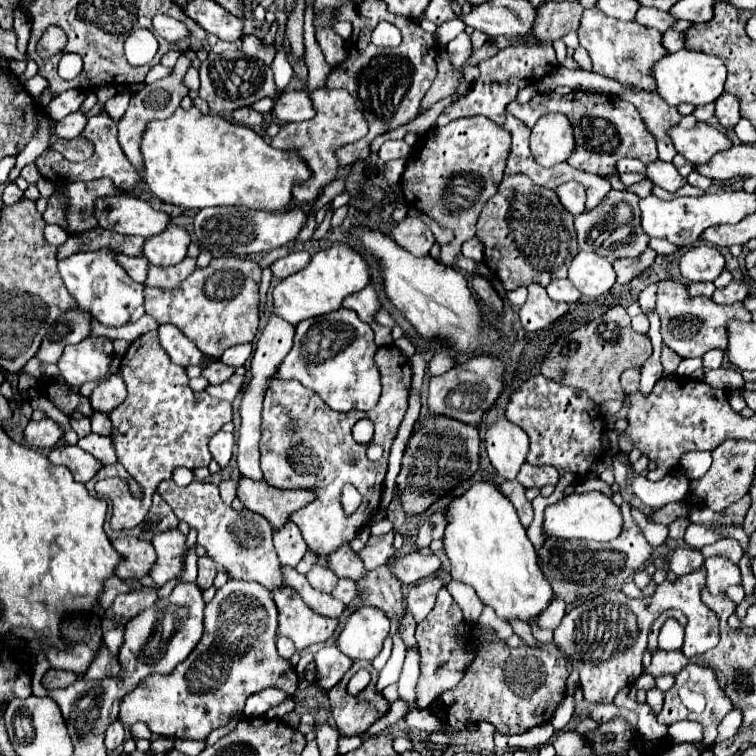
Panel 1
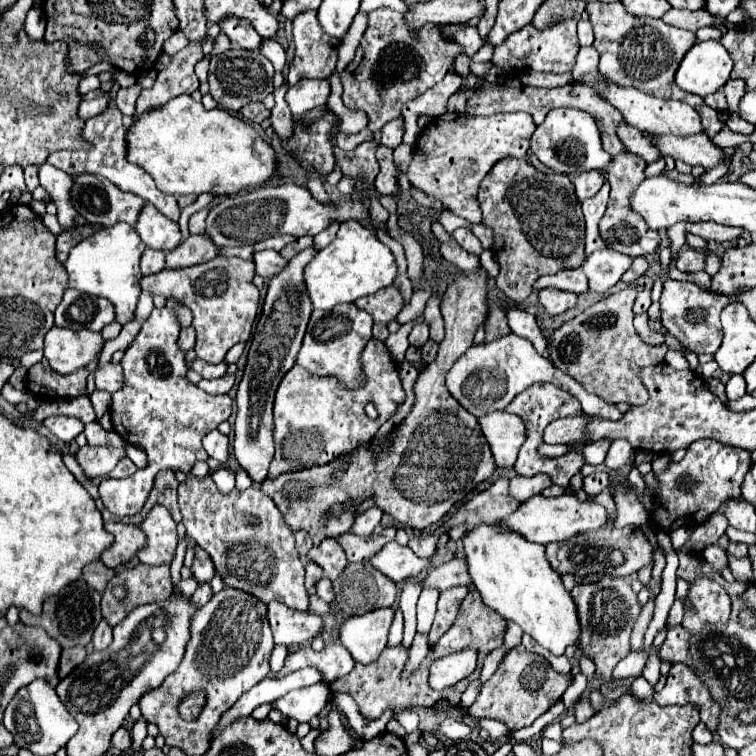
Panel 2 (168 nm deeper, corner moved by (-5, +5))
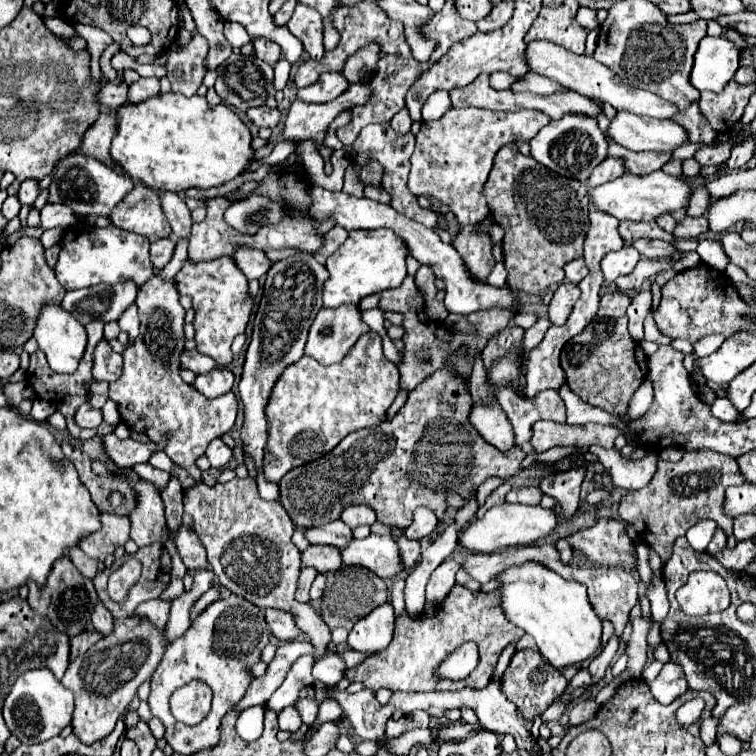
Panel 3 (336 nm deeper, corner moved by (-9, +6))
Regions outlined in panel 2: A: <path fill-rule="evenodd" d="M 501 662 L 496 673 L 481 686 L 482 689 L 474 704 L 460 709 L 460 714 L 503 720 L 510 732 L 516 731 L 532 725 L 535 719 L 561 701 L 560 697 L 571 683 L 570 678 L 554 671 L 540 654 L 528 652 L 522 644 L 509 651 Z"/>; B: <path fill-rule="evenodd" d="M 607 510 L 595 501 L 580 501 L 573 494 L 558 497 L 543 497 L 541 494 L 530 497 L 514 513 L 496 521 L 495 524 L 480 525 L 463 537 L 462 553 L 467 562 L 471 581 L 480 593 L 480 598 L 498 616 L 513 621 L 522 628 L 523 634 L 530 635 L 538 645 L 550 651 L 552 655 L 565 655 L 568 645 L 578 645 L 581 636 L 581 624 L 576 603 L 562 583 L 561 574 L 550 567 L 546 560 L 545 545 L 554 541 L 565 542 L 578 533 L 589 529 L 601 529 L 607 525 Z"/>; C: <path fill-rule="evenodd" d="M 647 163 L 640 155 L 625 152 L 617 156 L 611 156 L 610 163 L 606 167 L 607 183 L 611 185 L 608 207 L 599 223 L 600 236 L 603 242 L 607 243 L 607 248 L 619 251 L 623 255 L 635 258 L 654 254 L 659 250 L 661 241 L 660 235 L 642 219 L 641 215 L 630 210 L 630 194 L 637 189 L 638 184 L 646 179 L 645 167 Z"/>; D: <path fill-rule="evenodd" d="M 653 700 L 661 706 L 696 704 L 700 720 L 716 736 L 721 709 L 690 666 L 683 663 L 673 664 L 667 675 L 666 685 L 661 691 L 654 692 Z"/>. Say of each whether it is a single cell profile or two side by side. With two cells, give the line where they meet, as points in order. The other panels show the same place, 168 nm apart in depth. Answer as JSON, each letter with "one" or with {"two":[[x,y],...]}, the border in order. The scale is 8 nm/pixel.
{"A":"one","B":{"two":[[496,523],[501,529],[511,529],[528,540],[538,542],[544,546]]},"C":"one","D":"one"}

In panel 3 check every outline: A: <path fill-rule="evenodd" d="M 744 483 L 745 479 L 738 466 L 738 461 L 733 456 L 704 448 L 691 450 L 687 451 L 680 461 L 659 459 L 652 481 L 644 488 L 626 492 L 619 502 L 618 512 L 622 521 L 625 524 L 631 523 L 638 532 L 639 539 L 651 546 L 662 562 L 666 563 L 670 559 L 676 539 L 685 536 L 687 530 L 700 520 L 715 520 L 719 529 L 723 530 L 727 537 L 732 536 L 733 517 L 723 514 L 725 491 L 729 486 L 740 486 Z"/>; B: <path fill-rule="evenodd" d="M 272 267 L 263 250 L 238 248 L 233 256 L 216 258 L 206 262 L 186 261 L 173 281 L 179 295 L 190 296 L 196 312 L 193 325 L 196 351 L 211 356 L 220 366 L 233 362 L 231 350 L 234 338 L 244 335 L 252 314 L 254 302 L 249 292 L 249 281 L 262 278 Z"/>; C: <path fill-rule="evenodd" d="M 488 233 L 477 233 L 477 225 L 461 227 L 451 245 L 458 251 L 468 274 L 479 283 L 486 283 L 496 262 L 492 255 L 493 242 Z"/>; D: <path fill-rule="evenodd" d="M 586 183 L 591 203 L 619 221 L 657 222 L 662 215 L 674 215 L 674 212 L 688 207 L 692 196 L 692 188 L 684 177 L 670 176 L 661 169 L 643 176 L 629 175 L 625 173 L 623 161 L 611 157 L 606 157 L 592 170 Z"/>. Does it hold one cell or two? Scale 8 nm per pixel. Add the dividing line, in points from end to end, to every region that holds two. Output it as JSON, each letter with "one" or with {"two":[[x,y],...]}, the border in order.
{"A":"one","B":{"two":[[230,258],[238,269],[249,280]]},"C":"one","D":{"two":[[624,173],[606,181],[589,189]]}}

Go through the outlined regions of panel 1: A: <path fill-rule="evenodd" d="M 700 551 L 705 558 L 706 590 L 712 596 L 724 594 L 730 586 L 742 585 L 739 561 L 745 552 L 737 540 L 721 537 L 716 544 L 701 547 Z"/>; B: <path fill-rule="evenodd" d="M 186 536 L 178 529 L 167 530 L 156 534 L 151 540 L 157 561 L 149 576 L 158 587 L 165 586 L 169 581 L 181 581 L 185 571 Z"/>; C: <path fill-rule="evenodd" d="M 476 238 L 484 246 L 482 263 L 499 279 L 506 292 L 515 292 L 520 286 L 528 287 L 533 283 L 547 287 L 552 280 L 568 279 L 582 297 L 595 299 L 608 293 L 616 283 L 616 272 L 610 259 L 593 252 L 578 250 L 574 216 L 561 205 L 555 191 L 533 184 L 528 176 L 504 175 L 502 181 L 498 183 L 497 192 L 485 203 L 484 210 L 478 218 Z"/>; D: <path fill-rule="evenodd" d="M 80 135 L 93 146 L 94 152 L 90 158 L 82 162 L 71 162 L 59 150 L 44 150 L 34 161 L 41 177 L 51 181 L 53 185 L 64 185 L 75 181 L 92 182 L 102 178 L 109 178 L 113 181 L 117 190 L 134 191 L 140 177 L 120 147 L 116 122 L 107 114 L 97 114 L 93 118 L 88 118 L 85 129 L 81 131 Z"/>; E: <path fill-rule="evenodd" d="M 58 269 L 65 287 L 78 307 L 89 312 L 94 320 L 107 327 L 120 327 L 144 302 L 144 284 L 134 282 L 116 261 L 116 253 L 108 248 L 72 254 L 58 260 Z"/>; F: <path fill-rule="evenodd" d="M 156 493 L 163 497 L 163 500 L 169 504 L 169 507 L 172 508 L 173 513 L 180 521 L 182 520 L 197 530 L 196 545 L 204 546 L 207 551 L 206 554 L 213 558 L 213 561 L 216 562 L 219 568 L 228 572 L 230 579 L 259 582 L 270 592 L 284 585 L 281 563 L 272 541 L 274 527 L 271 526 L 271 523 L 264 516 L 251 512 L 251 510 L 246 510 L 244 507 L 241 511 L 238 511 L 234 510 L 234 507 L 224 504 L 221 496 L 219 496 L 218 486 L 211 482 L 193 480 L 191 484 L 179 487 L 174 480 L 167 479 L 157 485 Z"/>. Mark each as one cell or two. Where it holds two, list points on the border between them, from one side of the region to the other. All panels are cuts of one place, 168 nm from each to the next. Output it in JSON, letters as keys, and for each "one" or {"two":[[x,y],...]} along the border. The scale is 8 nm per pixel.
{"A":{"two":[[705,558],[712,555],[725,556],[738,565]]},"B":"one","C":{"two":[[580,251],[568,266],[568,278]]},"D":"one","E":"one","F":"one"}

